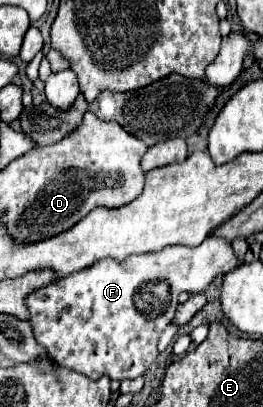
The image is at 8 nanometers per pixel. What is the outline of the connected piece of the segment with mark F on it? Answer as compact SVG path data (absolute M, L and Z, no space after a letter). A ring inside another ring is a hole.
M207 237L197 247L165 247L155 253L131 255L121 263L105 259L101 263L95 263L89 271L57 279L49 287L33 291L25 301L31 311L29 321L33 323L35 339L47 349L49 357L55 363L83 373L89 379L101 379L103 375L117 381L135 379L143 375L155 361L159 335L175 315L179 293L203 293L215 277L233 271L237 265L239 259L231 243L217 237Z

